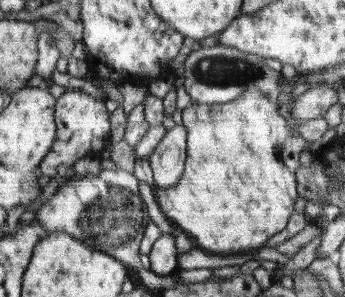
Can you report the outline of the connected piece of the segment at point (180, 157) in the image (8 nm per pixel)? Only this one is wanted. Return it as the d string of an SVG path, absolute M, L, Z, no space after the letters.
M175 125L167 130L148 158L155 187L165 189L178 184L185 160L186 128Z

